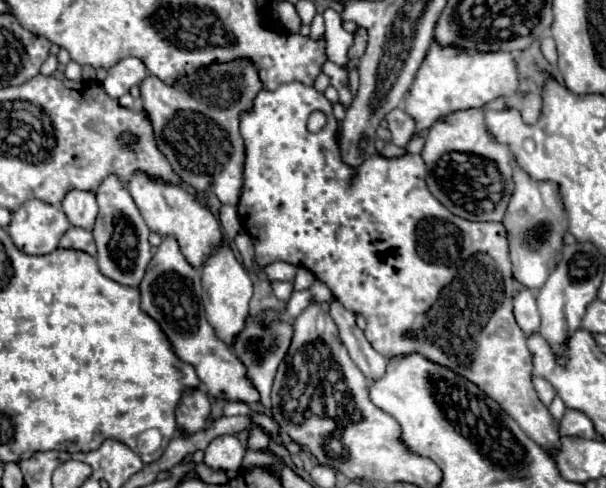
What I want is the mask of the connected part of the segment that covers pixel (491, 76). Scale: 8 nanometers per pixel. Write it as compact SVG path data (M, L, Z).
M432 40L430 50L416 74L416 80L404 100L404 112L414 118L416 132L428 130L440 116L464 110L478 108L496 96L506 96L508 106L516 106L522 112L526 124L534 124L540 116L540 100L536 94L518 96L518 72L510 52L476 52L464 50L462 46L440 46Z

